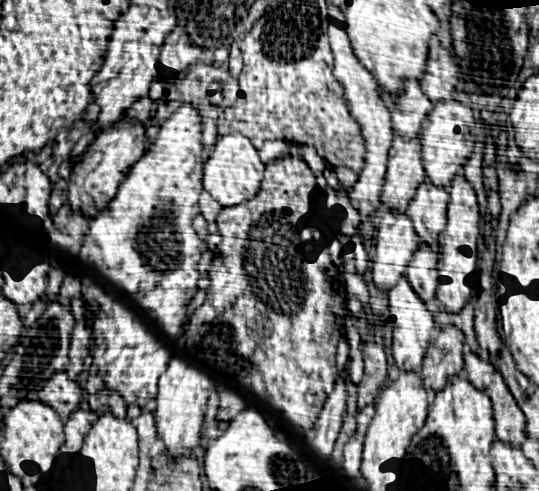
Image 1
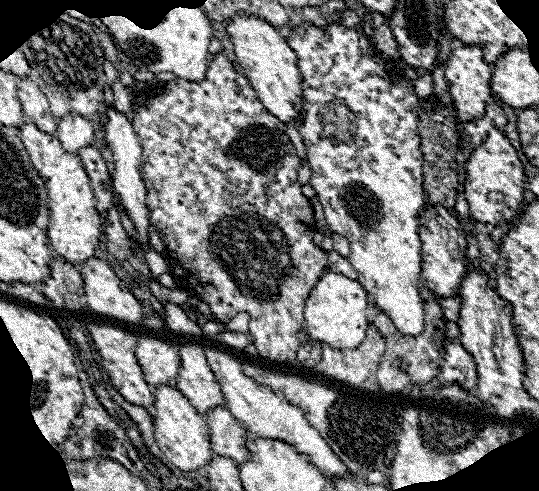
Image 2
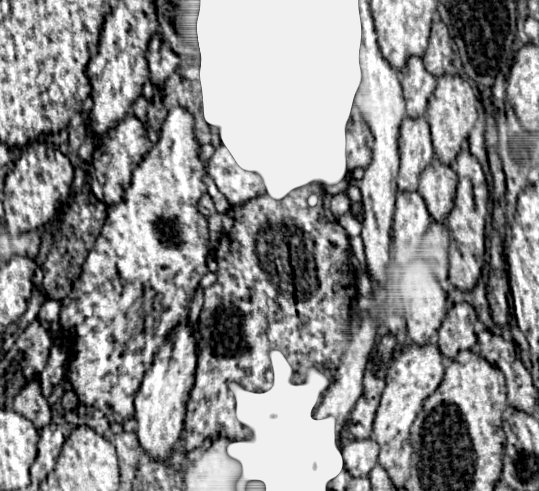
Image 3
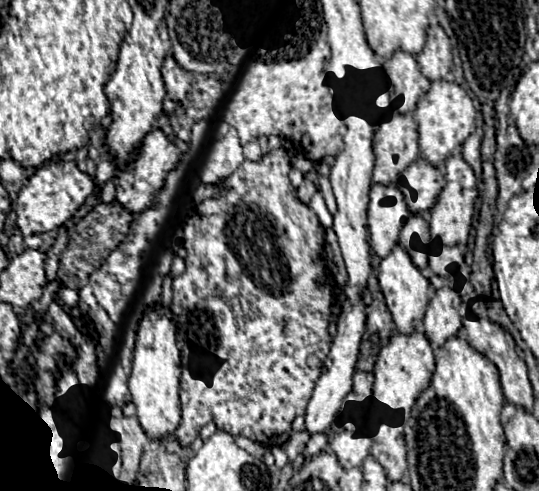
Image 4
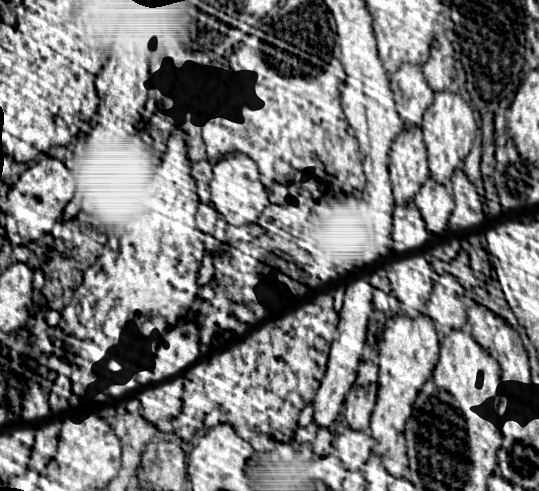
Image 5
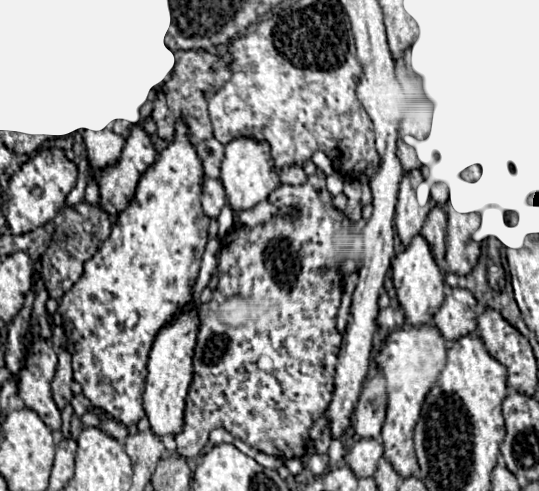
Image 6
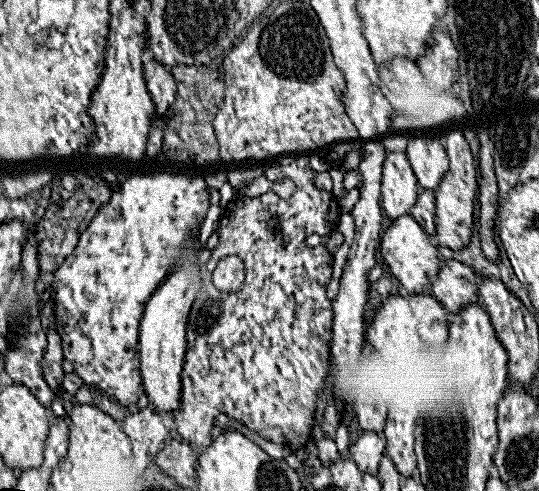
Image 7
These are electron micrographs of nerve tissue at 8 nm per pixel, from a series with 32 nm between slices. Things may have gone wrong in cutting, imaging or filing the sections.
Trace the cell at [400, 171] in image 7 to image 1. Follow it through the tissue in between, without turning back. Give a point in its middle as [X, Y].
[396, 240]

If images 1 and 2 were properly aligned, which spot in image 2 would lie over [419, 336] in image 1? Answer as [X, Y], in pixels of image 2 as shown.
[93, 291]

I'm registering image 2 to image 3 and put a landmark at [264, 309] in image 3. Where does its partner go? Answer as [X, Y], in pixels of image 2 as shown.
[242, 190]

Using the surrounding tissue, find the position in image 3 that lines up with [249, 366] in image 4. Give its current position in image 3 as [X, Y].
[265, 369]

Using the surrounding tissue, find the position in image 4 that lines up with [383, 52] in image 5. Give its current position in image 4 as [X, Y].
[374, 34]

